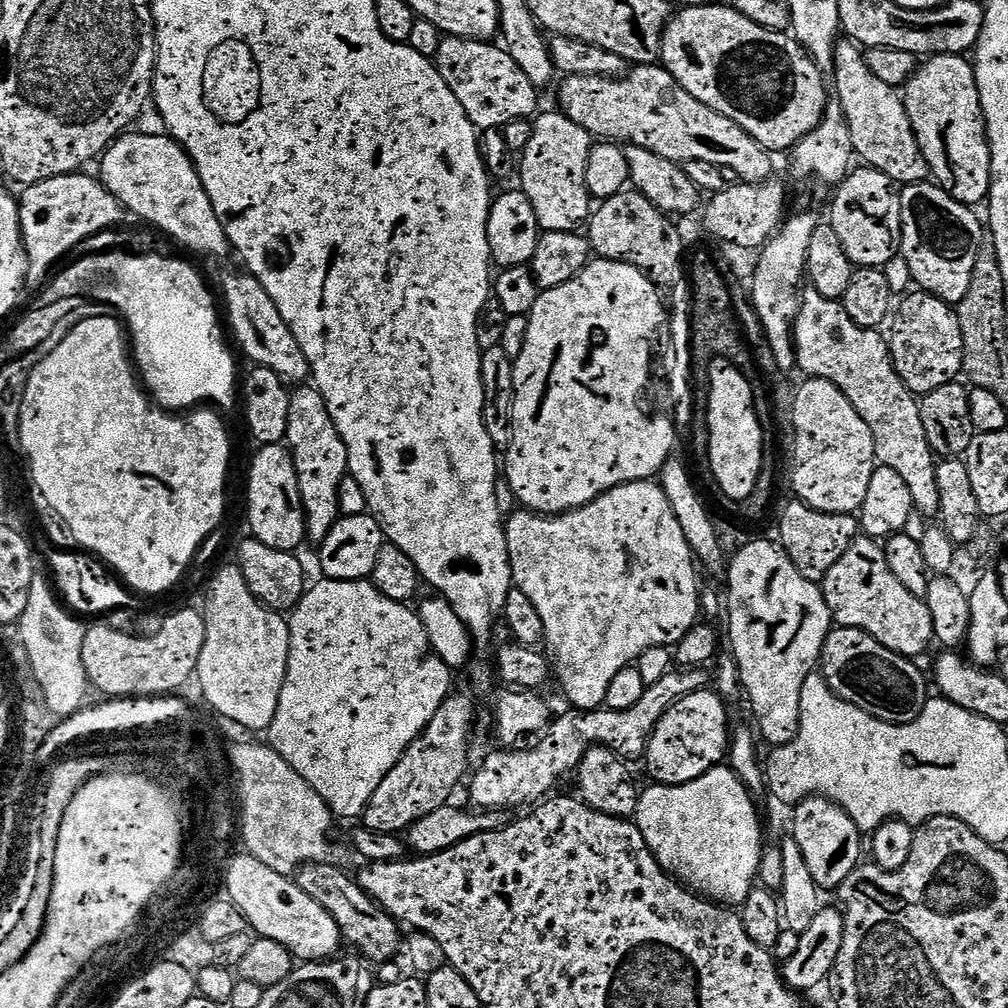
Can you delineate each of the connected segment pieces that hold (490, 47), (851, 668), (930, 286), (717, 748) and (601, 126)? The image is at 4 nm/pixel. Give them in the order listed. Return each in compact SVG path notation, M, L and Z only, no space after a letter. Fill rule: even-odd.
M444 36L438 46L438 54L434 58L437 70L442 74L442 78L446 78L446 86L454 90L454 98L462 102L462 110L466 110L470 122L478 130L484 130L484 128L502 130L510 122L535 117L538 112L538 107L536 108L538 89L532 85L530 78L526 78L526 74L522 74L522 66L518 66L518 62L510 58L508 51L500 46L495 48L496 46L495 43L487 40L467 40L461 36Z
M833 627L828 633L824 649L820 655L819 667L825 682L835 696L841 696L844 700L850 700L862 710L869 712L874 718L891 724L909 724L922 714L924 703L930 699L928 684L920 673L920 668L915 659L900 656L897 652L891 652L886 646L882 646L870 634L866 634L857 628Z
M932 182L918 183L918 184L906 184L899 189L900 194L900 252L902 253L902 260L908 263L908 272L917 280L919 287L923 291L928 292L931 296L937 296L939 300L945 300L946 303L959 306L962 302L962 298L966 298L966 290L970 290L970 282L972 281L972 275L974 274L974 262L978 262L978 254L980 253L982 247L982 241L980 239L985 239L986 232L982 227L982 220L975 216L973 209L969 205L955 200L950 193L944 191L943 188L937 186Z
M703 690L682 697L669 709L648 739L648 772L658 784L685 784L694 778L702 778L711 768L721 767L729 755L730 727L728 728L728 708L725 699L716 690Z
M641 64L623 78L564 76L559 84L559 111L578 122L593 138L627 142L667 160L675 160L681 166L691 160L717 164L749 184L761 183L773 175L773 157L768 149L754 142L738 122L730 122L730 118L698 102L698 98L691 96L663 66Z

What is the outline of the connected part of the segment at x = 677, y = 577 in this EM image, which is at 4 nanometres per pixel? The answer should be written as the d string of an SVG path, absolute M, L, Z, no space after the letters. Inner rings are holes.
M635 480L629 484L618 486L609 492L603 492L594 502L573 512L562 512L559 516L542 516L539 512L516 510L512 517L507 517L504 533L510 554L512 567L512 583L514 588L526 594L534 604L538 615L542 618L544 627L544 648L552 659L555 679L560 679L564 687L564 696L569 700L571 707L576 710L595 710L605 703L607 690L614 676L624 668L635 665L640 656L651 648L668 648L676 646L686 633L701 619L701 593L702 585L696 581L697 561L693 557L690 545L687 544L686 535L678 524L674 510L663 492L659 483L652 480Z

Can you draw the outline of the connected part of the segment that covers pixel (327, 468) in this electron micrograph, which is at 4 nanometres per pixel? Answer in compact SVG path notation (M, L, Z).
M300 386L291 393L287 451L296 463L300 501L304 507L304 530L313 545L320 545L340 519L339 490L348 476L348 451L328 413L326 402L315 386Z

